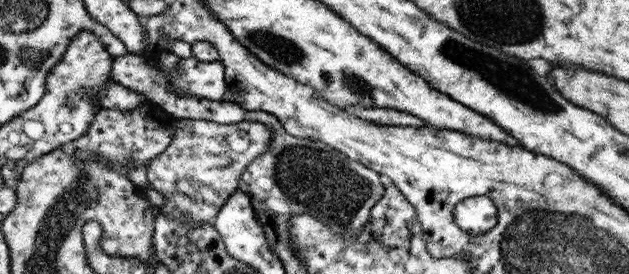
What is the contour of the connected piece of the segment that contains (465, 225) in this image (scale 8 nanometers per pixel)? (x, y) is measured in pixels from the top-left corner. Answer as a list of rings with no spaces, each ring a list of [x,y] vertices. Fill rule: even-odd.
[[[475,196],[454,207],[453,219],[461,231],[469,235],[483,235],[497,228],[498,209],[491,198]]]

